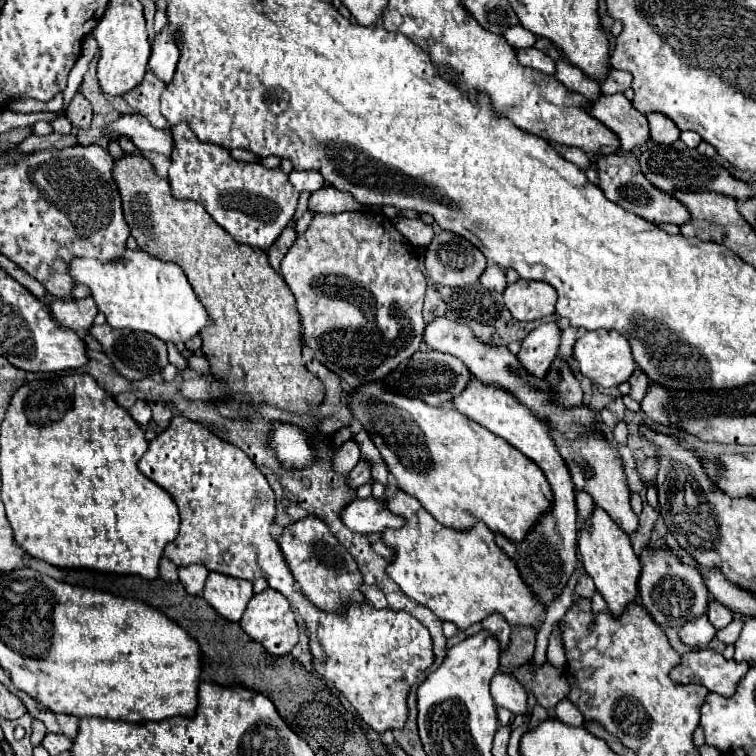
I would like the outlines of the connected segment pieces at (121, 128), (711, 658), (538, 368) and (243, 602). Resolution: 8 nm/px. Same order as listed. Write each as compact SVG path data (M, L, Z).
M125 114L117 122L113 122L109 130L111 130L111 138L119 138L125 134L135 142L139 150L153 150L167 158L171 156L175 146L171 130L153 128L143 114Z
M691 650L681 656L681 662L669 672L679 684L703 684L719 696L733 696L739 680L749 670L747 662L725 660L715 650Z
M549 320L537 326L521 344L521 352L517 354L523 366L537 378L543 378L551 368L561 346L561 328L555 320Z
M209 572L205 582L205 600L229 622L239 622L251 596L253 586L249 580Z

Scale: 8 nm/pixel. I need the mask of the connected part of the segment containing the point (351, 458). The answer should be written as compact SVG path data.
M347 440L337 448L332 466L337 474L348 475L357 462L359 462L359 446L355 444L355 440Z

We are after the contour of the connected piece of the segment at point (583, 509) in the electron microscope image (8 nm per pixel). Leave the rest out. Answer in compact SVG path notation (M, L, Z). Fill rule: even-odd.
M577 490L577 512L579 512L579 518L581 520L587 518L587 514L591 512L591 508L593 508L593 498L587 492Z

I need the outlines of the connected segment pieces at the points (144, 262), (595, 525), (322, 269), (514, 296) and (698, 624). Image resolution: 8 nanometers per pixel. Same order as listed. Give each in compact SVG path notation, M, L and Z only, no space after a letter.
M127 250L127 254L121 260L113 262L99 262L99 260L87 260L87 258L73 258L71 260L71 276L79 280L79 284L85 284L91 288L91 296L99 308L107 316L107 322L115 328L131 328L131 330L143 330L153 336L157 336L163 342L187 342L189 338L197 336L201 328L211 324L209 312L201 306L201 300L195 296L195 290L191 288L187 276L175 262L159 260L143 250Z
M595 506L587 524L583 524L579 530L577 546L585 572L593 578L597 590L607 600L607 608L613 612L613 616L619 616L627 604L635 602L639 594L637 580L639 580L641 564L631 548L627 534L621 528L617 528L617 524L607 516L607 512L603 512L603 508Z
M379 210L315 216L281 262L281 276L295 294L297 310L303 318L305 344L313 350L315 358L349 388L387 376L403 360L419 352L425 326L421 316L425 276L419 270L415 248L403 240L403 234L395 230L391 218L375 212Z
M519 280L505 288L503 298L513 318L521 322L549 318L555 314L557 292L547 282Z
M701 616L701 618L691 620L689 624L685 624L679 630L679 636L685 644L689 644L693 648L699 648L699 646L705 646L715 636L715 628L709 624L707 616Z

